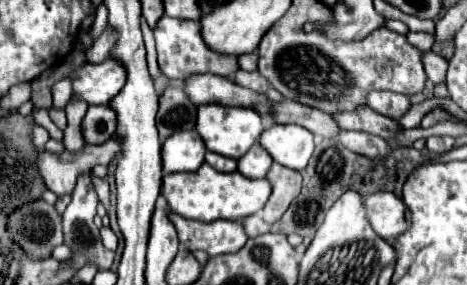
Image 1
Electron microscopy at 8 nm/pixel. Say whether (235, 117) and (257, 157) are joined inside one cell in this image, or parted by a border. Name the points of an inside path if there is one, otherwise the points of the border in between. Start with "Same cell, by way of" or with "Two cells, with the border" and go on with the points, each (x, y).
Two cells, with the border (237, 161), (241, 159), (241, 156), (244, 156), (249, 151), (249, 148), (253, 147), (253, 144), (258, 143)

